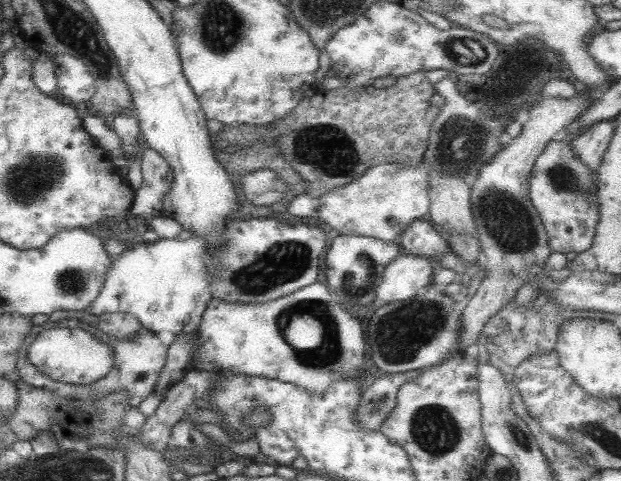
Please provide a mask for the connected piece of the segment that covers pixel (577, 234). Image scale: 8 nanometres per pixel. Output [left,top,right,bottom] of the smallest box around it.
[527,139,599,256]

